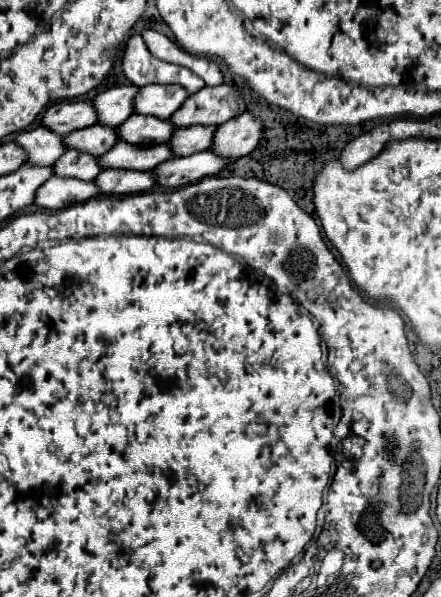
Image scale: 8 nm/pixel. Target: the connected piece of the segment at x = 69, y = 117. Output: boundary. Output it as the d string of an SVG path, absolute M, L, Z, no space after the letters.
M89 101L55 103L41 119L41 125L57 135L69 135L69 131L85 129L93 123L97 123L97 113Z

